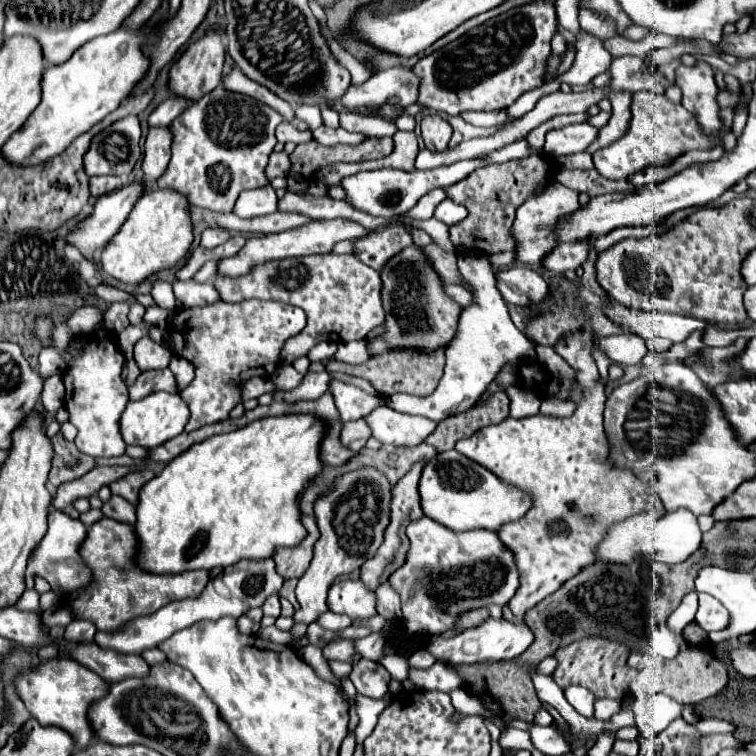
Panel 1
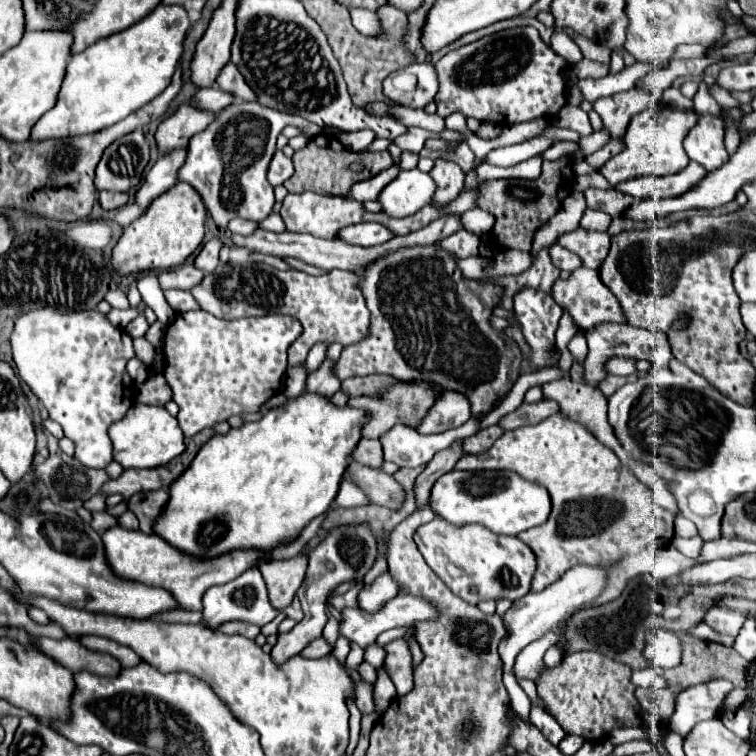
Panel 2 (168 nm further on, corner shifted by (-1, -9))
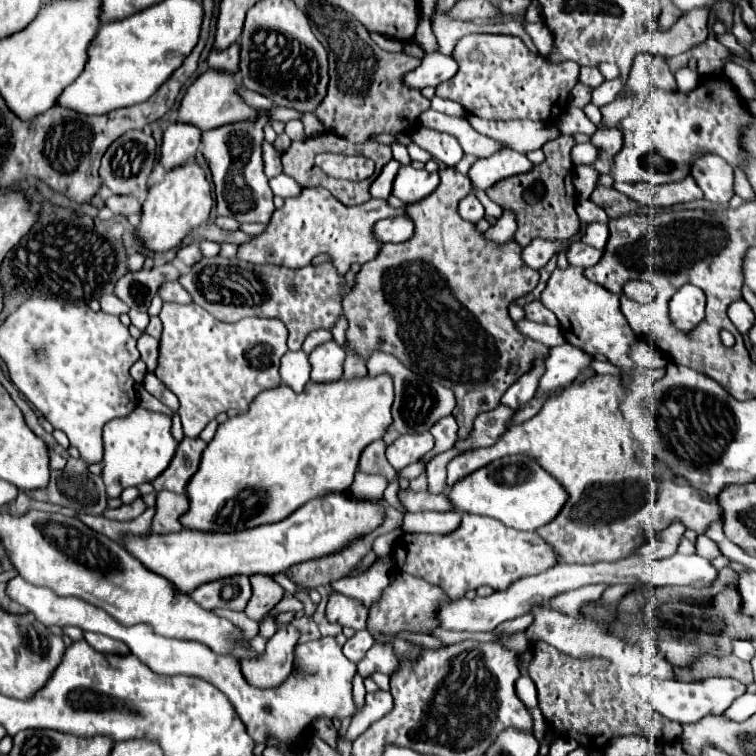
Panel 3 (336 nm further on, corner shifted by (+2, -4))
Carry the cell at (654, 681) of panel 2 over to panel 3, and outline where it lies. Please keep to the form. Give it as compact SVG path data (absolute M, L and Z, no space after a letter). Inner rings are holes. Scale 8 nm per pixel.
M640 677L638 693L646 699L658 713L676 723L696 723L706 715L722 715L736 697L740 697L746 687L730 677L708 677L700 681L676 681L676 679L656 679Z

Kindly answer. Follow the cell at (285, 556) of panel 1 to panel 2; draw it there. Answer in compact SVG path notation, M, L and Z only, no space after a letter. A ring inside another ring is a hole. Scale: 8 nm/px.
M295 556L289 560L273 560L273 562L261 564L259 570L267 584L269 602L273 602L273 608L281 612L281 608L291 604L297 588L305 578L307 558Z

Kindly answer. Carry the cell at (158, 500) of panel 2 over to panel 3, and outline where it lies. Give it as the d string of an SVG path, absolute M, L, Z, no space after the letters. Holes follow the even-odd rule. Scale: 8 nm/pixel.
M156 491L156 513L152 517L152 533L172 533L180 531L178 517L186 511L186 495L170 493L170 491Z

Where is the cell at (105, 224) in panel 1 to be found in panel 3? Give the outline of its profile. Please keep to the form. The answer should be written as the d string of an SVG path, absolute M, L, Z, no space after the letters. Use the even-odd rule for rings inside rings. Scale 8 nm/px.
M172 121L170 127L164 131L162 147L160 147L160 165L170 171L186 161L192 161L196 149L200 145L200 129L194 125Z

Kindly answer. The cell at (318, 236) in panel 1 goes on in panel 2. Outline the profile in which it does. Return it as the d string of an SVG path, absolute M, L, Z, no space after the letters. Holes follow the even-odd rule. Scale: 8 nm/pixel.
M357 224L357 226L347 226L345 230L341 230L339 238L343 242L369 248L369 246L381 246L389 242L389 238L395 238L395 234L381 224Z

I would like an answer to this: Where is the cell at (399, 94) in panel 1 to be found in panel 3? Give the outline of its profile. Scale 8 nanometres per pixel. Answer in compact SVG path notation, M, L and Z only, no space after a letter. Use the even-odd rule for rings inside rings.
M426 53L420 65L408 71L402 79L406 87L424 89L424 87L436 87L442 81L448 81L456 71L458 71L458 65L452 57L446 57L442 53Z

